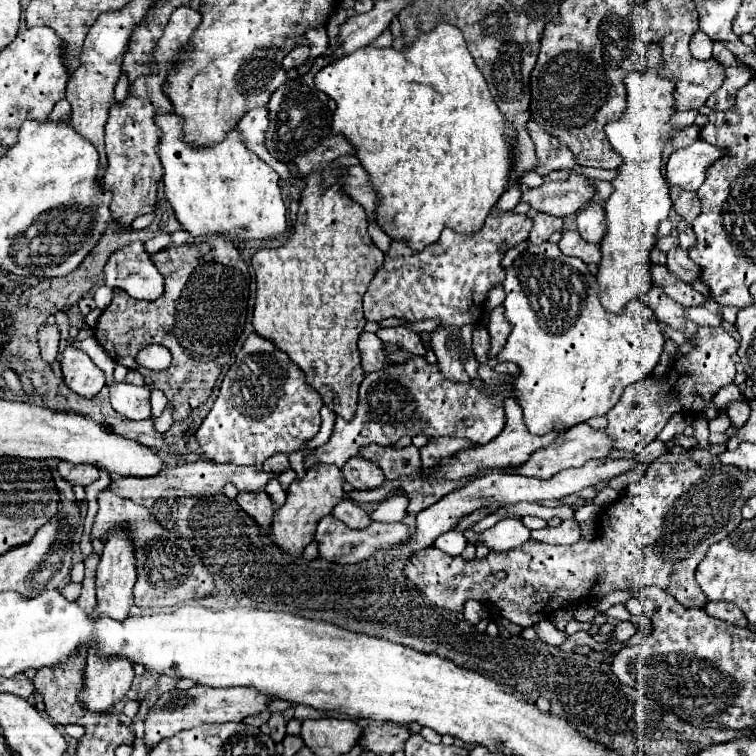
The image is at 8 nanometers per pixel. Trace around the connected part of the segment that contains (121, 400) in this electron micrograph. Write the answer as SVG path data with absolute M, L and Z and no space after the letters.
M112 383L110 403L118 415L130 421L150 419L150 391L146 386Z

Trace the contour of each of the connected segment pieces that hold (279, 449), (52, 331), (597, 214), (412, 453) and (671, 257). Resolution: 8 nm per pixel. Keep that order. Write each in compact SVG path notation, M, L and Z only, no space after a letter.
M252 333L236 355L236 363L226 373L224 387L220 387L220 395L214 401L212 411L196 431L196 441L210 461L260 467L268 457L276 453L288 455L292 451L298 451L306 441L310 441L320 429L322 405L322 397L306 383L304 373L300 373L300 369L290 361L290 357L276 349L274 343Z
M42 325L38 331L38 345L44 361L54 363L58 357L58 341L60 341L60 329L58 325Z
M590 203L588 209L580 211L576 217L578 223L578 233L582 235L584 241L588 243L602 243L602 237L606 233L606 217L604 217L604 209L598 203Z
M408 445L406 449L376 447L376 455L370 455L370 461L374 461L390 481L402 475L414 475L420 469L420 453L414 445Z
M680 245L670 249L666 253L666 257L668 257L668 261L666 261L668 271L674 273L680 281L690 283L690 281L696 281L700 277L700 267L694 265L694 261L688 257L686 249L682 249Z

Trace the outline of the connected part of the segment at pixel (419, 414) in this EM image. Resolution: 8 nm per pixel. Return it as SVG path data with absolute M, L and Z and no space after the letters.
M414 357L414 373L410 363L388 365L380 371L366 373L360 383L360 403L354 421L344 421L336 417L334 433L330 441L318 447L314 453L304 455L304 467L310 469L314 463L326 463L342 467L350 457L358 455L358 449L370 443L394 445L400 437L426 435L432 437L460 437L474 445L484 445L492 441L504 429L504 409L502 395L484 395L468 383L448 381L438 365L430 365L424 357Z

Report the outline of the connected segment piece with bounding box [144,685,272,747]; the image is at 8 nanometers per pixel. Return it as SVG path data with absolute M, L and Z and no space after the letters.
M196 685L186 691L170 691L164 693L156 705L150 709L144 727L146 727L146 747L154 747L158 741L172 737L174 733L182 729L192 729L202 723L228 723L228 721L242 721L244 717L268 711L268 703L272 697L266 697L266 693L258 693L258 689L242 689L242 687L230 687L230 689L214 689L214 687L202 687Z

